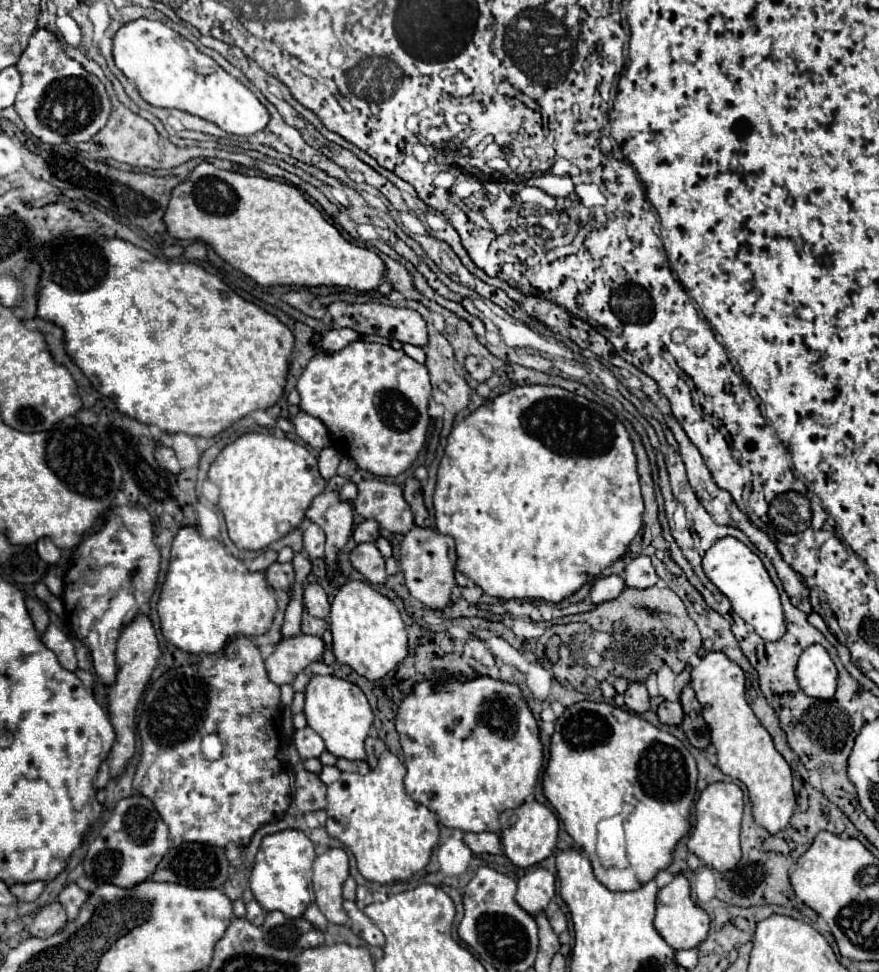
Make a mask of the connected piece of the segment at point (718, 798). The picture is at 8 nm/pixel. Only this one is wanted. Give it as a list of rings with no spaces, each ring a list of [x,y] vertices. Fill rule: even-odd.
[[[734,782],[708,784],[700,792],[694,808],[696,808],[696,822],[690,830],[688,852],[696,854],[706,866],[714,868],[716,872],[732,870],[742,858],[742,852],[740,852],[740,820],[742,820],[742,808],[744,808],[742,790]]]

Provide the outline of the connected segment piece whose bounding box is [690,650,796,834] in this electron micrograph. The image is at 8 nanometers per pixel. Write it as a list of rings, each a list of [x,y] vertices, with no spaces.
[[[706,652],[700,664],[690,670],[690,686],[702,706],[702,718],[710,728],[710,742],[716,748],[718,768],[746,784],[754,820],[770,834],[782,830],[794,814],[796,798],[792,790],[792,770],[774,748],[770,734],[754,716],[744,698],[744,672],[722,652]]]

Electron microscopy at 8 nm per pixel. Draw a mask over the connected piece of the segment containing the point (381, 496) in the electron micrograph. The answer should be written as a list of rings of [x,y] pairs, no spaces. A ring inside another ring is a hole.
[[[378,478],[362,480],[358,484],[358,496],[352,504],[360,516],[376,520],[380,528],[388,532],[406,534],[414,526],[410,506],[402,498],[402,488],[398,484]]]

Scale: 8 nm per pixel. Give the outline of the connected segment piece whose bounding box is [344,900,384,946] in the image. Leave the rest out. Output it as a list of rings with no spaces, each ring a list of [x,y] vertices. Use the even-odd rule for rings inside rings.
[[[344,902],[344,910],[350,918],[350,928],[354,934],[358,934],[362,940],[366,940],[370,946],[384,946],[384,934],[380,928],[356,906],[356,902]]]

